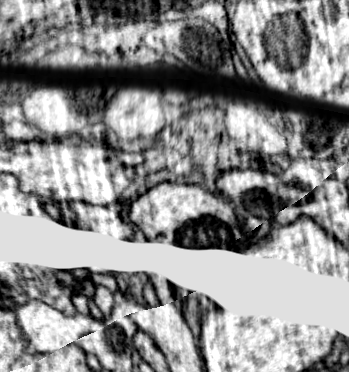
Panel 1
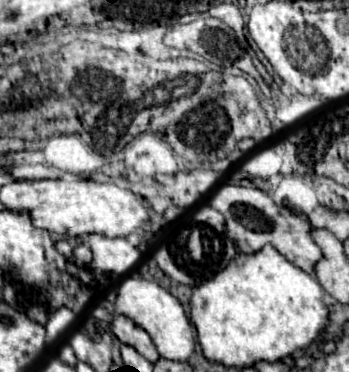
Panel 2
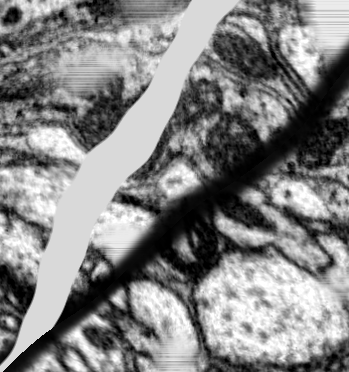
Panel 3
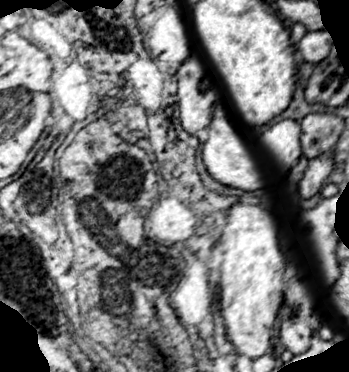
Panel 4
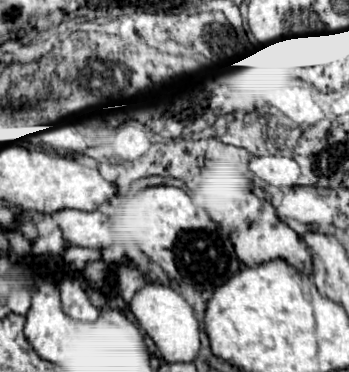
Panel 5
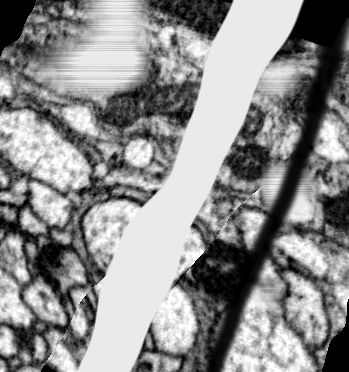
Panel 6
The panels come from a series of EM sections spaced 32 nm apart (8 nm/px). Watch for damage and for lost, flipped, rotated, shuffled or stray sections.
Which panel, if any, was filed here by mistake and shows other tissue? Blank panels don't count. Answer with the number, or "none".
none

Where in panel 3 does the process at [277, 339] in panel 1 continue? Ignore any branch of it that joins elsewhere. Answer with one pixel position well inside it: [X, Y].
[270, 313]

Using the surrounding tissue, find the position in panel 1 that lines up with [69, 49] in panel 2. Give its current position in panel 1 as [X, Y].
[53, 56]

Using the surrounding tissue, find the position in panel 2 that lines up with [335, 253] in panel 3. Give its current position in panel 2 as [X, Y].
[324, 245]

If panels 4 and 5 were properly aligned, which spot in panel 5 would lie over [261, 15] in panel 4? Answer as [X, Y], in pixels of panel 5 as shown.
[308, 368]

